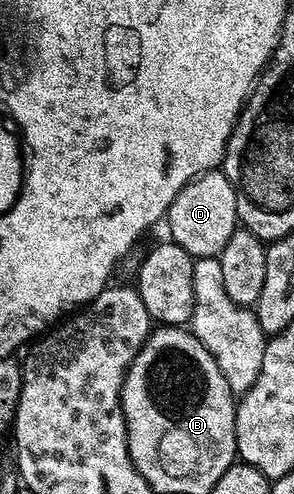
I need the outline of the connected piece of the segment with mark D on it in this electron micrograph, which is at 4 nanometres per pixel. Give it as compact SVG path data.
M223 171L201 173L178 191L166 214L167 236L193 259L219 257L222 247L238 227L238 203L230 179Z

